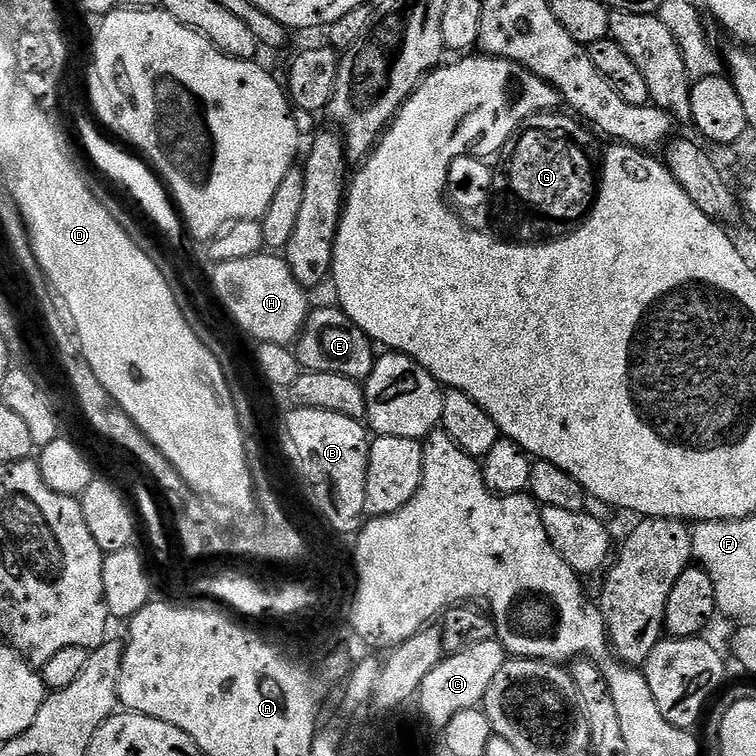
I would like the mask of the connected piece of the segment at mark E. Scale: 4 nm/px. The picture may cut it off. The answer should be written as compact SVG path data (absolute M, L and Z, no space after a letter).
M339 306L313 307L309 311L308 320L304 323L300 339L294 345L294 351L300 359L301 369L310 372L326 370L329 374L346 374L346 378L354 378L361 382L368 379L370 370L376 365L378 355L373 340Z

